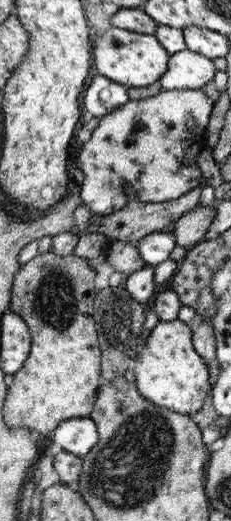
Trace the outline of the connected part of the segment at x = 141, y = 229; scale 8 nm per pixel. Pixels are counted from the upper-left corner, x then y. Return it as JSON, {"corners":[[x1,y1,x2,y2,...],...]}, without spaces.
{"corners":[[200,187,190,190,189,193,183,194,182,197,157,203,135,202,131,206,124,206,121,210,109,214,107,216,93,216,90,210,85,208,84,204,80,204,74,212,75,224,71,232,79,233,103,233,108,238,117,238,123,242,137,243,144,236,163,230,165,226,169,226,171,222,177,222,186,212,193,210,199,204]]}

